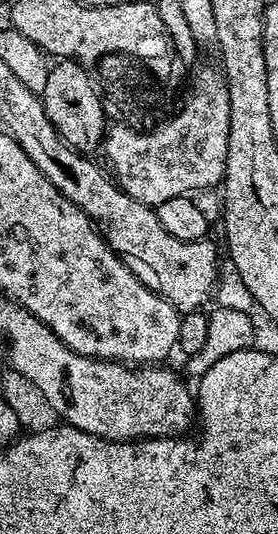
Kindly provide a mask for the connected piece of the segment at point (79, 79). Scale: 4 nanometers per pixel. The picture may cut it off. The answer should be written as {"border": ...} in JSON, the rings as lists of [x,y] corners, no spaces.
{"border":[[[59,59],[48,70],[48,79],[41,94],[43,108],[57,129],[57,133],[74,151],[95,153],[109,130],[107,115],[103,112],[103,103],[99,100],[100,88],[96,80],[89,74],[87,68],[76,63],[74,59]]]}

